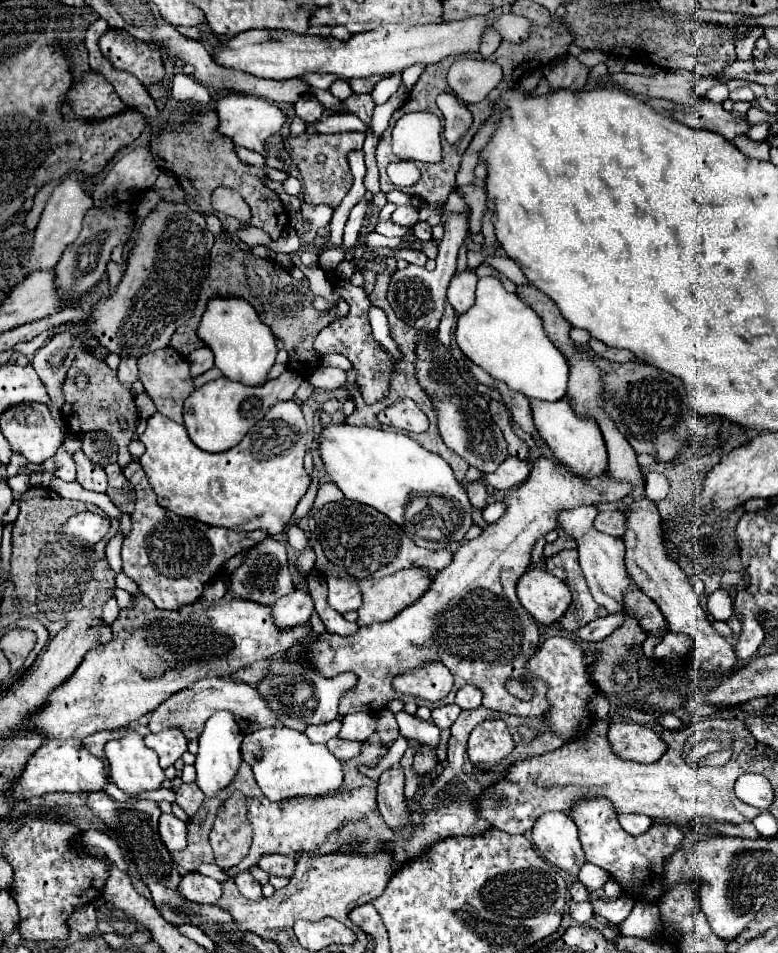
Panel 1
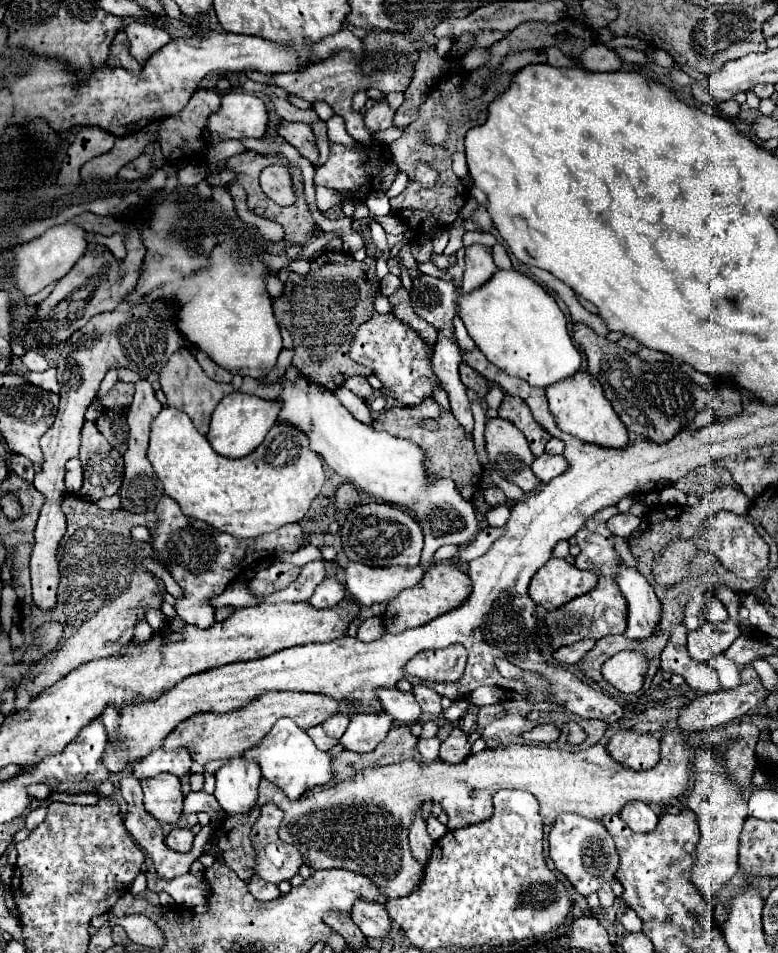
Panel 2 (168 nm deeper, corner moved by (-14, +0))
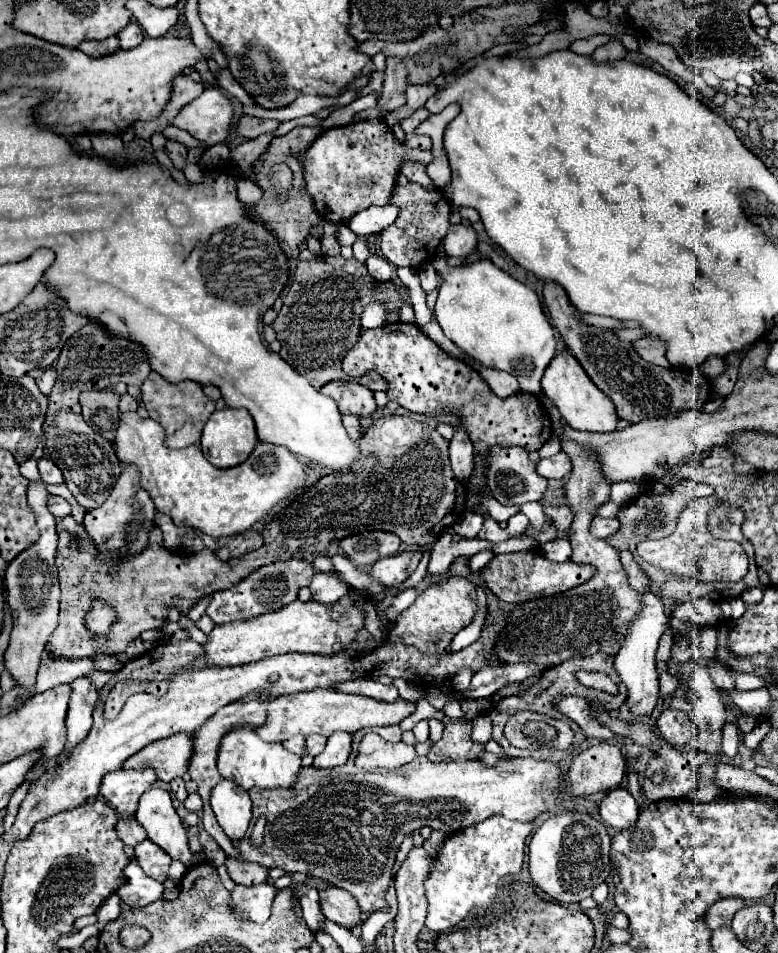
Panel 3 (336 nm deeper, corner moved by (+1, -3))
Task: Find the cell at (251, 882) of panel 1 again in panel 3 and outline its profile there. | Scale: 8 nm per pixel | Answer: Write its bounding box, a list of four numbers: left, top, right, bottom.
[230,883,276,923]

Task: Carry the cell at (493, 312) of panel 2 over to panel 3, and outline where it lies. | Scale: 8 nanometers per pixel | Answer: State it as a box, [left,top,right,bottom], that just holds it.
[432,255,556,393]

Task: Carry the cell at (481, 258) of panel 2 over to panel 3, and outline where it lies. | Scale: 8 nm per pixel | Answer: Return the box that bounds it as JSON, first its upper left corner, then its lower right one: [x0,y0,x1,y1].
[444,225,478,257]

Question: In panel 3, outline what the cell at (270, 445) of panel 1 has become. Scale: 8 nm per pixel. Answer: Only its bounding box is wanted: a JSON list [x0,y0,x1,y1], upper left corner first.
[114,413,306,537]

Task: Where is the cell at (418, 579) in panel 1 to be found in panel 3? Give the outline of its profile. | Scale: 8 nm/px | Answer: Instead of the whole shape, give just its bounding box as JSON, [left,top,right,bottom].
[388,577,478,654]

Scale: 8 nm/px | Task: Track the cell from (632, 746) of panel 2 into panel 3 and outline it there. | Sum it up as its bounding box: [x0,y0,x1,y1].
[566,743,626,795]

